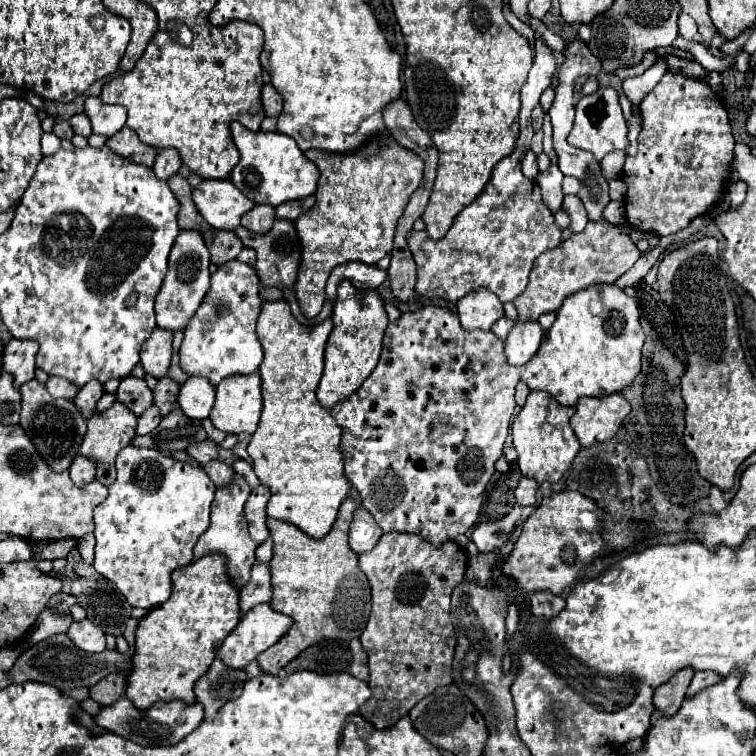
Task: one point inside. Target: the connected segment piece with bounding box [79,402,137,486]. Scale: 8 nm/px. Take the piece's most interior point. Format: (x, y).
(107, 432)

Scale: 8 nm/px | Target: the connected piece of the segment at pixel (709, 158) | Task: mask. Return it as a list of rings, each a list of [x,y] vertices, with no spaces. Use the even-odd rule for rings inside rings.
[[[667,70],[661,82],[643,98],[639,110],[639,152],[635,156],[627,156],[623,166],[623,180],[629,186],[625,198],[625,216],[627,222],[641,232],[669,236],[687,228],[693,218],[709,212],[723,198],[727,176],[731,172],[735,140],[731,134],[727,110],[723,108],[707,80],[689,78],[681,70]]]

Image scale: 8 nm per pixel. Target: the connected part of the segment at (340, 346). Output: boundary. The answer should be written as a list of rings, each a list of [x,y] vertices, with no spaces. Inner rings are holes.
[[[343,280],[337,288],[337,302],[333,308],[333,332],[329,334],[325,348],[325,370],[317,388],[317,400],[323,408],[347,400],[373,372],[381,354],[381,340],[389,326],[385,304],[377,290],[355,288],[349,280]]]

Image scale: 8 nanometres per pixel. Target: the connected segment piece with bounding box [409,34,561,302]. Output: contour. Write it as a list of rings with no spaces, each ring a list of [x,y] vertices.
[[[537,34],[535,52],[537,54],[529,78],[521,88],[521,128],[515,152],[505,156],[495,166],[485,190],[459,212],[453,226],[441,240],[435,242],[425,230],[413,230],[409,234],[409,248],[417,264],[415,290],[419,296],[437,296],[449,302],[457,302],[473,290],[489,288],[501,302],[513,302],[527,286],[535,258],[545,250],[561,244],[561,228],[555,226],[553,214],[543,204],[537,182],[525,178],[519,168],[533,138],[531,112],[539,104],[541,92],[551,84],[551,76],[555,74],[553,54]]]

